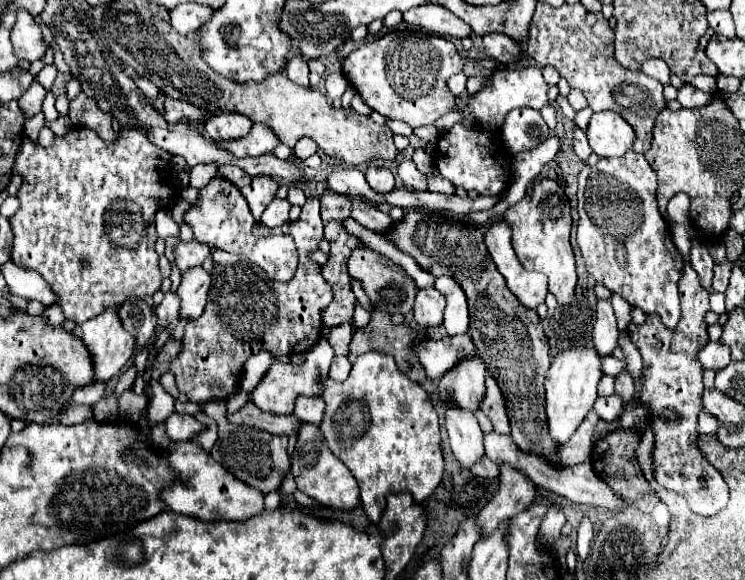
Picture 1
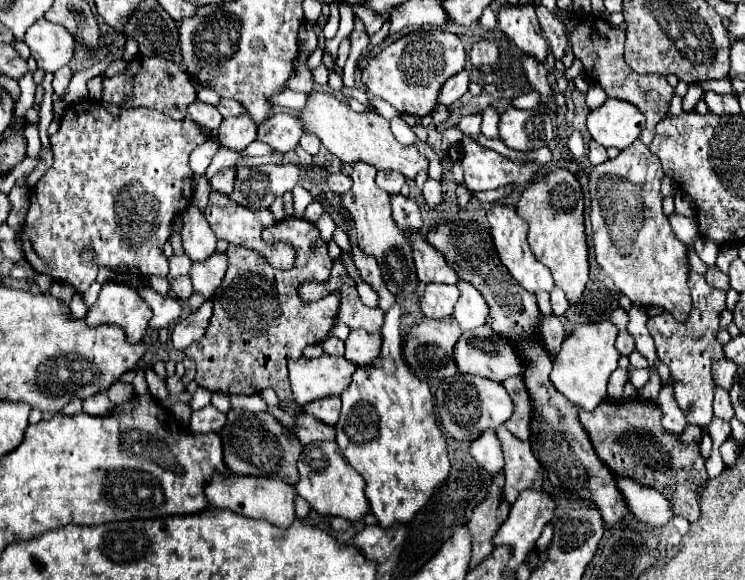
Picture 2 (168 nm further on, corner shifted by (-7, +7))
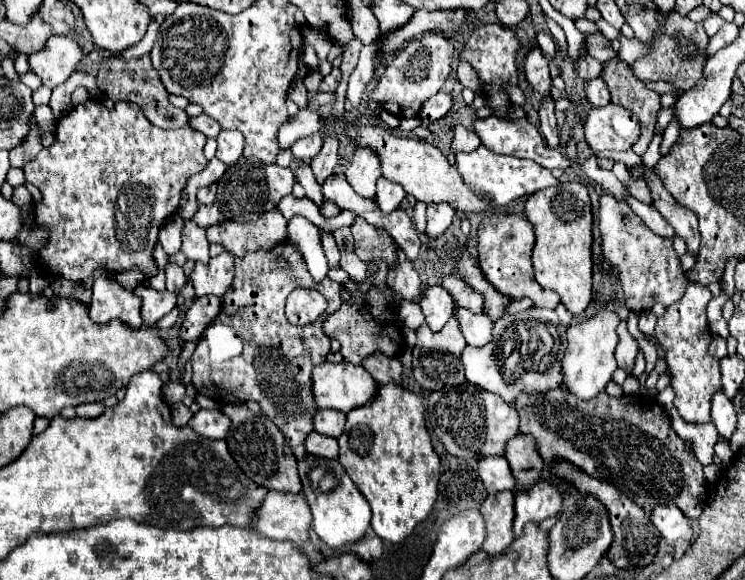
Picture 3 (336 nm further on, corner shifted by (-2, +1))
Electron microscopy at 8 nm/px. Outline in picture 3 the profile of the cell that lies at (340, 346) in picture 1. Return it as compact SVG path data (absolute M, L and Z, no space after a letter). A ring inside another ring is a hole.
M373 353L371 357L367 357L365 361L363 361L363 367L371 373L371 377L375 379L375 381L379 381L381 385L385 385L385 383L389 383L389 381L393 381L393 383L397 383L397 385L401 385L403 381L401 381L401 371L403 371L403 367L401 367L401 361L397 359L397 357L387 357L387 355L383 355L383 353Z

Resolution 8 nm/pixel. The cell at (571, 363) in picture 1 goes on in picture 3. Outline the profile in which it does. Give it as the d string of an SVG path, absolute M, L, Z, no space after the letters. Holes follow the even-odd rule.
M601 309L595 317L569 325L567 329L569 345L561 359L561 365L563 365L563 375L565 375L565 387L579 399L591 399L599 395L599 391L603 391L605 385L611 381L613 371L617 369L617 361L613 353L617 347L619 321L621 319L617 317L617 313Z

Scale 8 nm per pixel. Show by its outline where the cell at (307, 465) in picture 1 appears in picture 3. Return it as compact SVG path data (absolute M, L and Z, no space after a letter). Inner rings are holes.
M307 455L303 461L299 461L299 477L303 483L303 495L307 497L313 513L313 529L321 537L321 541L325 541L333 551L339 551L343 545L357 543L367 535L371 509L363 493L355 489L355 483L351 481L351 477L347 477L337 459Z

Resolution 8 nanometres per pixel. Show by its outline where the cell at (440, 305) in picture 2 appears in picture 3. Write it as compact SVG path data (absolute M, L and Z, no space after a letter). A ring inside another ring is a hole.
M435 285L435 287L429 287L425 289L425 297L423 301L419 303L421 309L423 309L423 315L427 319L427 325L433 329L433 331L439 331L443 329L443 325L449 321L449 317L453 315L453 297L449 295L449 291L445 291L443 287Z

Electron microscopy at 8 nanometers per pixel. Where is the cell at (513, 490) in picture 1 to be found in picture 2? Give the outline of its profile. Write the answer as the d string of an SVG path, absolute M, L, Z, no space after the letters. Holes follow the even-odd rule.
M500 425L500 431L496 431L496 435L504 451L504 499L512 505L522 491L542 489L542 467L532 455L528 441L520 441L504 425Z

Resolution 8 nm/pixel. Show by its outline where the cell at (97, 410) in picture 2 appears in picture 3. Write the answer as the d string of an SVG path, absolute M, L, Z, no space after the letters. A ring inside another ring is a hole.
M85 403L85 405L77 407L77 417L93 419L93 417L99 417L103 411L105 411L103 403Z

